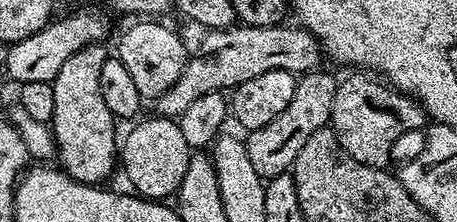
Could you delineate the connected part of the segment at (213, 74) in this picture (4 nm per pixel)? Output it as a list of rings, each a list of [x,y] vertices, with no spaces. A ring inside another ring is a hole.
[[[239,24],[230,28],[212,28],[204,31],[199,49],[192,51],[187,58],[181,78],[153,101],[153,108],[160,117],[179,117],[189,102],[197,102],[205,94],[233,90],[257,74],[269,74],[269,70],[285,70],[296,74],[318,69],[321,45],[312,32],[302,26],[287,28],[283,24],[273,26],[249,26]]]

